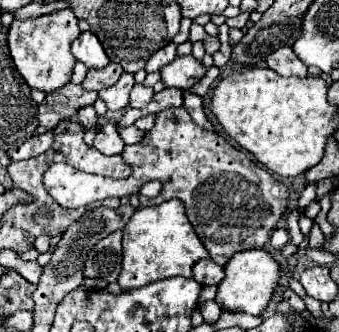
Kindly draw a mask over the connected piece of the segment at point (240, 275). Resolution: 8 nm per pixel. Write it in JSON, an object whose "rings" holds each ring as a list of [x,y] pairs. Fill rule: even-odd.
{"rings":[[[244,250],[228,260],[224,272],[226,276],[218,284],[218,292],[214,298],[216,304],[228,312],[246,312],[252,316],[260,316],[262,310],[268,306],[280,278],[278,262],[266,250]]]}

